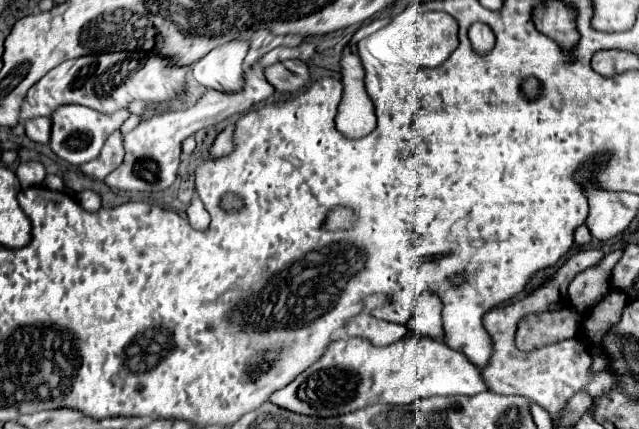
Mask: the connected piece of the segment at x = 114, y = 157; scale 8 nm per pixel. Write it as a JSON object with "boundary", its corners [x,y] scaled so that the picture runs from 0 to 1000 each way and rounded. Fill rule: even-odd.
{"boundary":[[[167,326],[158,359],[130,382],[127,387],[127,401],[142,410],[142,415],[152,415],[152,420],[161,420],[167,406],[174,406],[186,382],[192,378],[192,326]]]}

